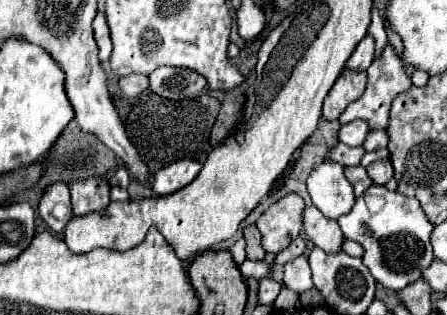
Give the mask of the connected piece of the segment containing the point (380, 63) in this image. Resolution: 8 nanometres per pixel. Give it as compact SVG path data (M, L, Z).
M386 46L384 54L372 62L372 66L366 70L366 74L368 74L366 92L364 92L356 102L352 102L352 104L344 110L344 114L340 116L340 124L348 124L350 120L362 118L362 120L370 122L372 128L386 128L386 126L388 126L390 104L392 104L392 100L394 100L398 94L402 94L404 90L408 90L408 86L412 86L410 76L406 74L404 64L400 62L400 58L396 58L396 52L394 52L390 46Z

